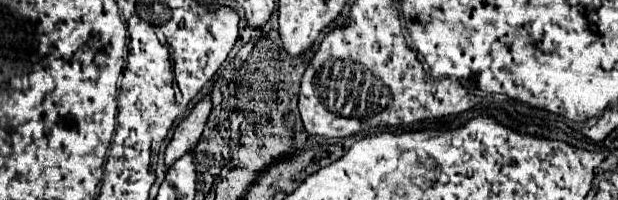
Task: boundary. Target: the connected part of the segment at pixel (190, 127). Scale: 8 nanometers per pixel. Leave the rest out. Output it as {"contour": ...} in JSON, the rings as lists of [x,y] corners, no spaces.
{"contour":[[[206,95],[194,105],[194,109],[188,113],[188,117],[178,123],[178,127],[174,129],[174,137],[166,149],[166,167],[170,167],[174,163],[174,159],[182,157],[182,153],[186,153],[186,149],[196,147],[196,143],[202,135],[204,123],[210,115],[210,109],[212,109],[212,101],[210,101],[210,95]]]}

